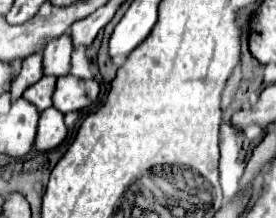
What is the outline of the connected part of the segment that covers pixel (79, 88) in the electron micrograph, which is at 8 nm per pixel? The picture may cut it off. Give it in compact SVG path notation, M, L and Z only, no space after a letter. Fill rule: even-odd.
M64 75L58 77L56 81L56 91L54 91L54 107L62 113L70 113L70 111L82 111L88 105L92 105L96 101L100 93L100 85L94 79L78 79L74 75Z

